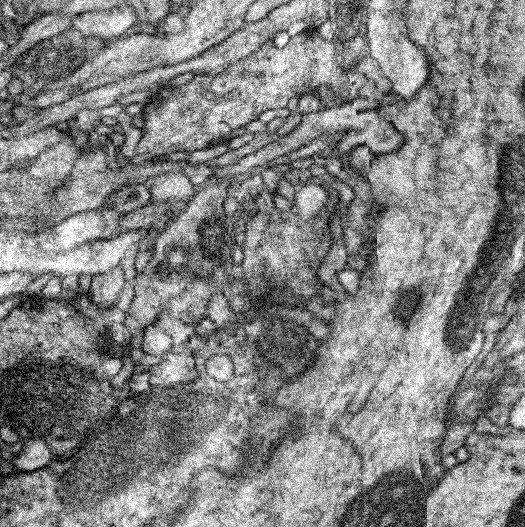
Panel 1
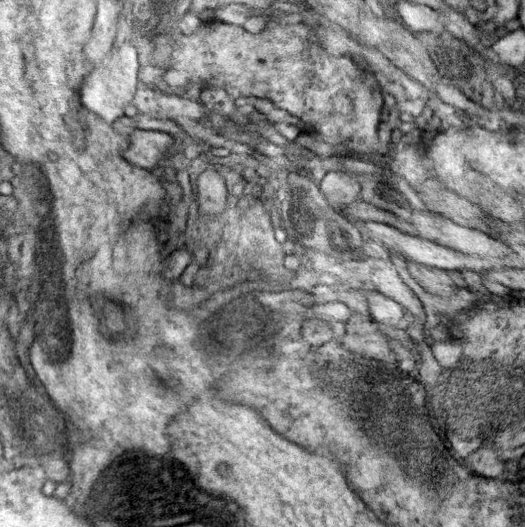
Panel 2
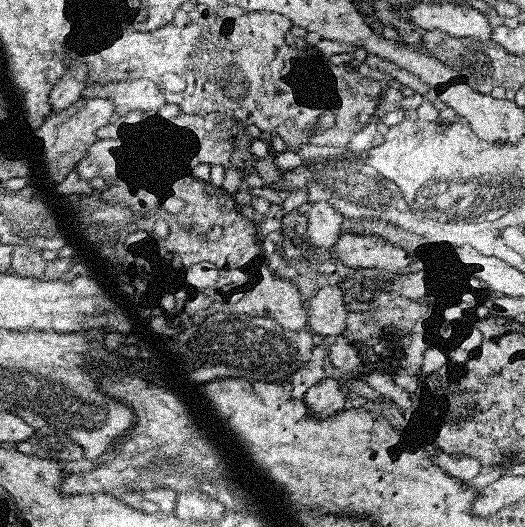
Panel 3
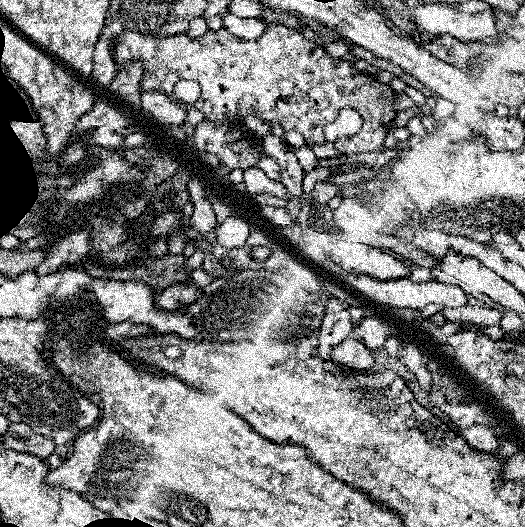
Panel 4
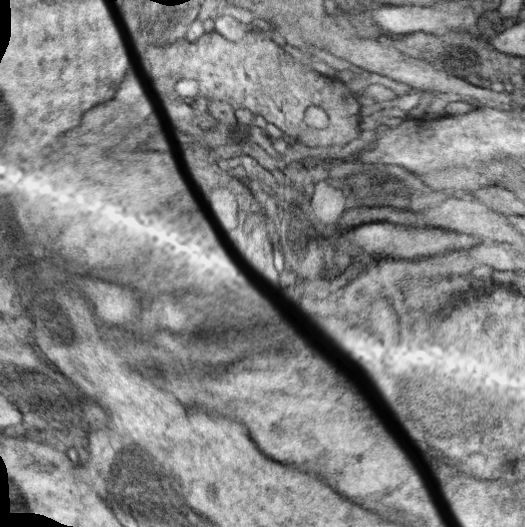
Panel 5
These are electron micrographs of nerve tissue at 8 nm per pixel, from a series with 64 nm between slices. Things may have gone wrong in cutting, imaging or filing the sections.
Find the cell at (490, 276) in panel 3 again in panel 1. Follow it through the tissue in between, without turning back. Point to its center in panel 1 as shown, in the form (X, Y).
(99, 223)

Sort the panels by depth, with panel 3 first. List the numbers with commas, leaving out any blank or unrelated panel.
3, 4, 5, 2, 1

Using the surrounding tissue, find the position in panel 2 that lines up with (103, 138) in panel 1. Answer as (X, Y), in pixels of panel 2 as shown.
(408, 136)

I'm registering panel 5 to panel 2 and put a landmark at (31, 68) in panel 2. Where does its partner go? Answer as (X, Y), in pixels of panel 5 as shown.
(70, 69)

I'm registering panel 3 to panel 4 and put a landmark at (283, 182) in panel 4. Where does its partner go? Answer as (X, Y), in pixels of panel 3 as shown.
(260, 179)

